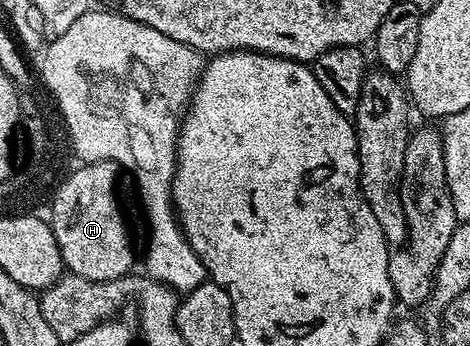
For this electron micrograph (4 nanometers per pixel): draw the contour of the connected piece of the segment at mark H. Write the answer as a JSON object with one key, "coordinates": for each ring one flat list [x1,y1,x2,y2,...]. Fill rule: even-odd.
{"coordinates":[[89,162,88,166,83,169,79,169,78,172,74,172,70,176,70,180,66,180,63,185,63,190,52,194,50,201,52,200,52,218,50,217,50,225,54,236,56,237,56,243,60,249,60,255,64,261,65,267,71,273,76,274,80,278,86,280,94,280,95,282,105,282,106,280,118,280,119,278,129,277,133,273,132,265,137,265,138,262,138,250,132,247,132,230,128,227,128,210,124,207,124,198,120,195,120,174,122,175,122,167,117,162]]}

